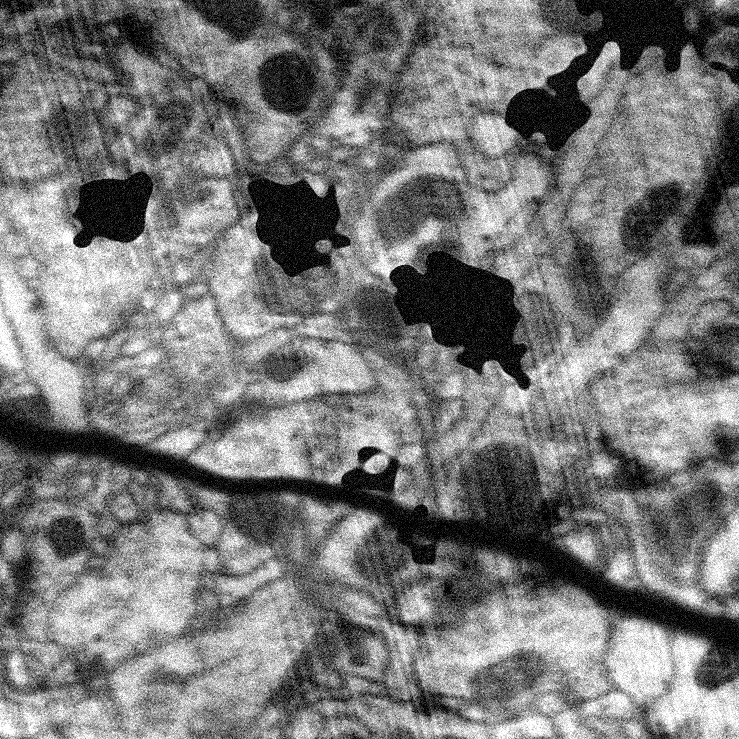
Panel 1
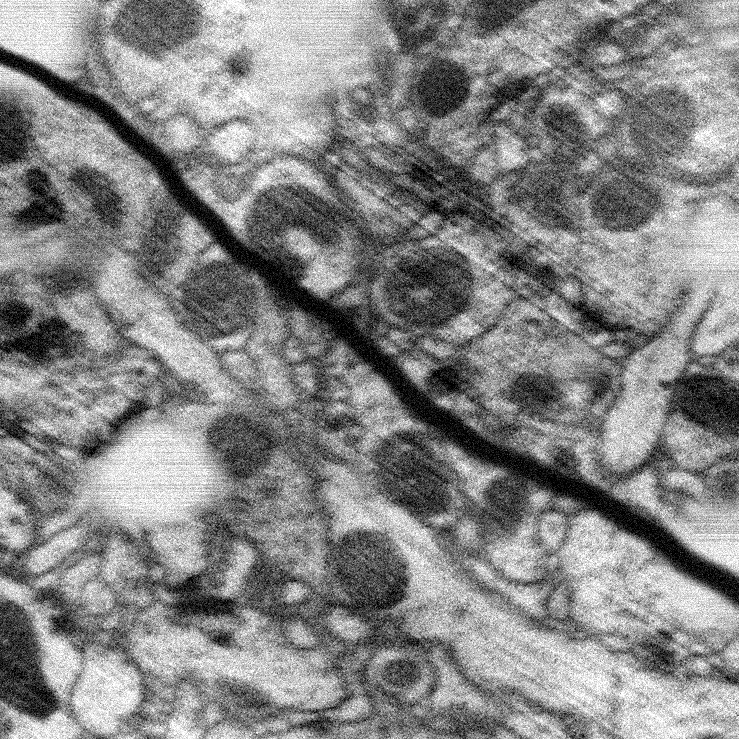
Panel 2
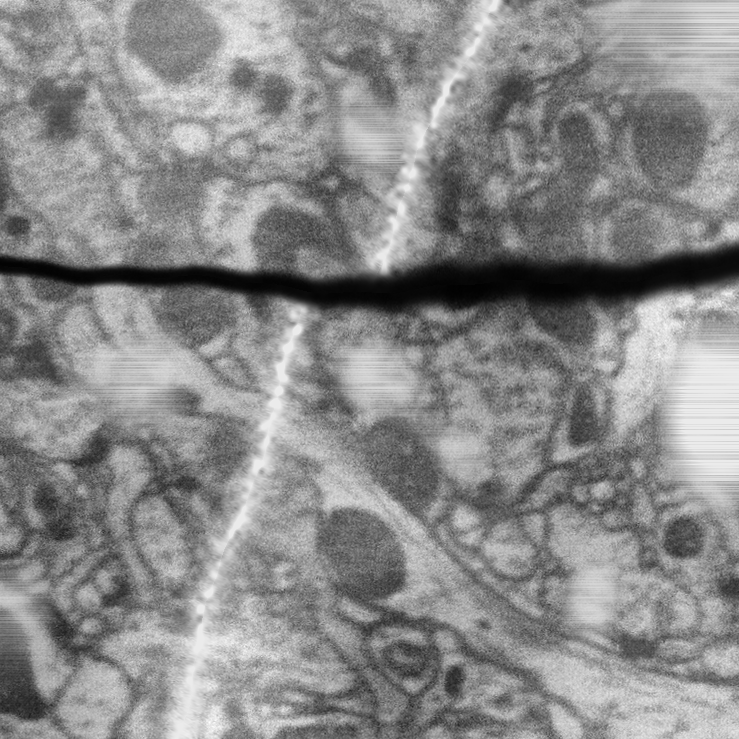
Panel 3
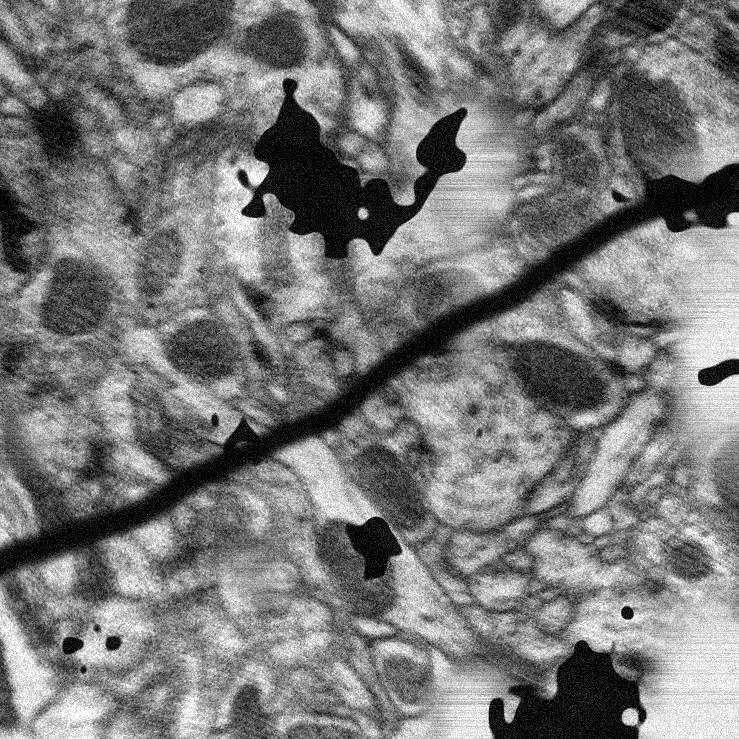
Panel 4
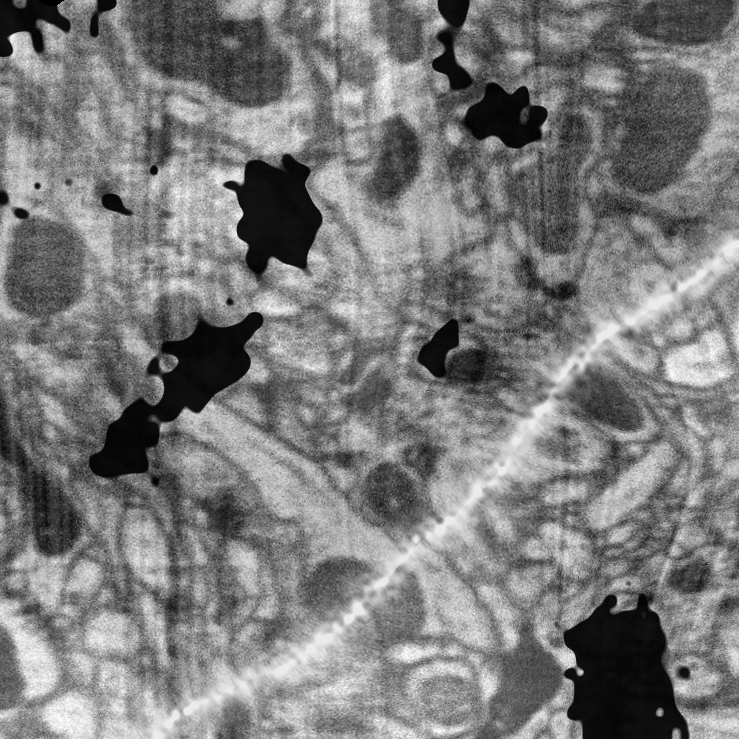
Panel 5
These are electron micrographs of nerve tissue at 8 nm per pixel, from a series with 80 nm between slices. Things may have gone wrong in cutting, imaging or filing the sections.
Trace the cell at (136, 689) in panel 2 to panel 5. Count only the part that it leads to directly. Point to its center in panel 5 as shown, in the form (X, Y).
(74, 714)

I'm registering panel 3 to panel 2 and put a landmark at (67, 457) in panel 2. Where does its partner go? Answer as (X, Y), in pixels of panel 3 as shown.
(55, 470)

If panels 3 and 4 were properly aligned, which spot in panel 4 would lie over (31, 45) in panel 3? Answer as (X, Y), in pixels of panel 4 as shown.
(19, 53)

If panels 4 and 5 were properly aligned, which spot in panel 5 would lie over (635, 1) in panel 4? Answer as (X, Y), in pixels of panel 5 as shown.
(672, 8)

